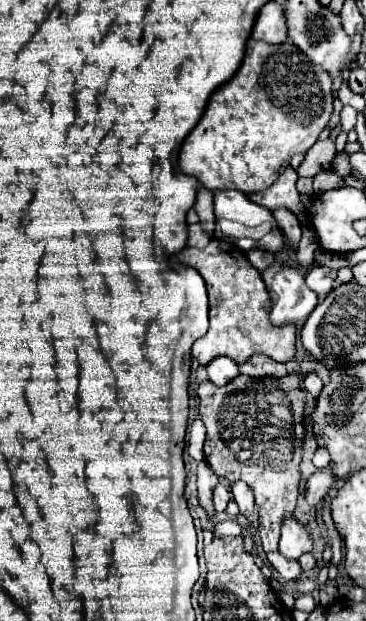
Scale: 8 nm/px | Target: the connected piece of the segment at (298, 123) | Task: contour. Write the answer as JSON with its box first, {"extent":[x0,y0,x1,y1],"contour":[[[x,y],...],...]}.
{"extent":[180,39,334,195],"contour":[[[248,39],[246,57],[240,69],[234,73],[230,81],[226,81],[214,95],[208,99],[202,119],[184,139],[180,151],[180,169],[186,175],[194,175],[206,189],[236,189],[246,195],[268,189],[278,175],[290,165],[290,159],[296,153],[306,153],[318,139],[320,131],[328,125],[334,111],[334,95],[332,95],[332,79],[322,71],[322,67],[314,67],[294,43],[286,41],[282,45],[270,45],[262,41]]]}

